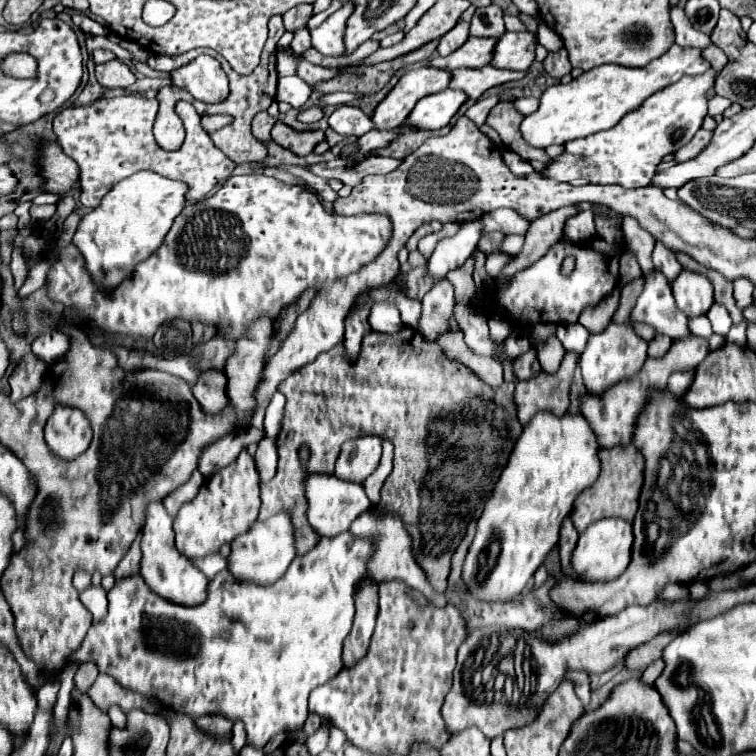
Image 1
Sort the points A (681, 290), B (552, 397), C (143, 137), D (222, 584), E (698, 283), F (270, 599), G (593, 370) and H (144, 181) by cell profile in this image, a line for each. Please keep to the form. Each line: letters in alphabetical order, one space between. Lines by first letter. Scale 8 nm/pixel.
A E
B
C
D F
G
H

